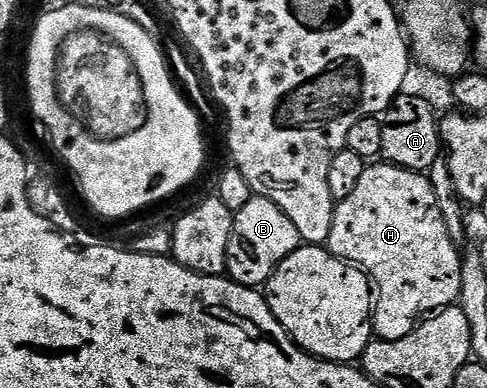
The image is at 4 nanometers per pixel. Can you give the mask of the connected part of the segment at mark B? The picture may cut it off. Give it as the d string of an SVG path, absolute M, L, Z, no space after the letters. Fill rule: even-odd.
M254 195L233 214L225 273L237 285L246 285L249 289L264 287L271 279L275 267L279 267L279 263L283 263L283 259L301 248L302 244L295 223L287 219L285 212L275 203L271 203L271 199Z

